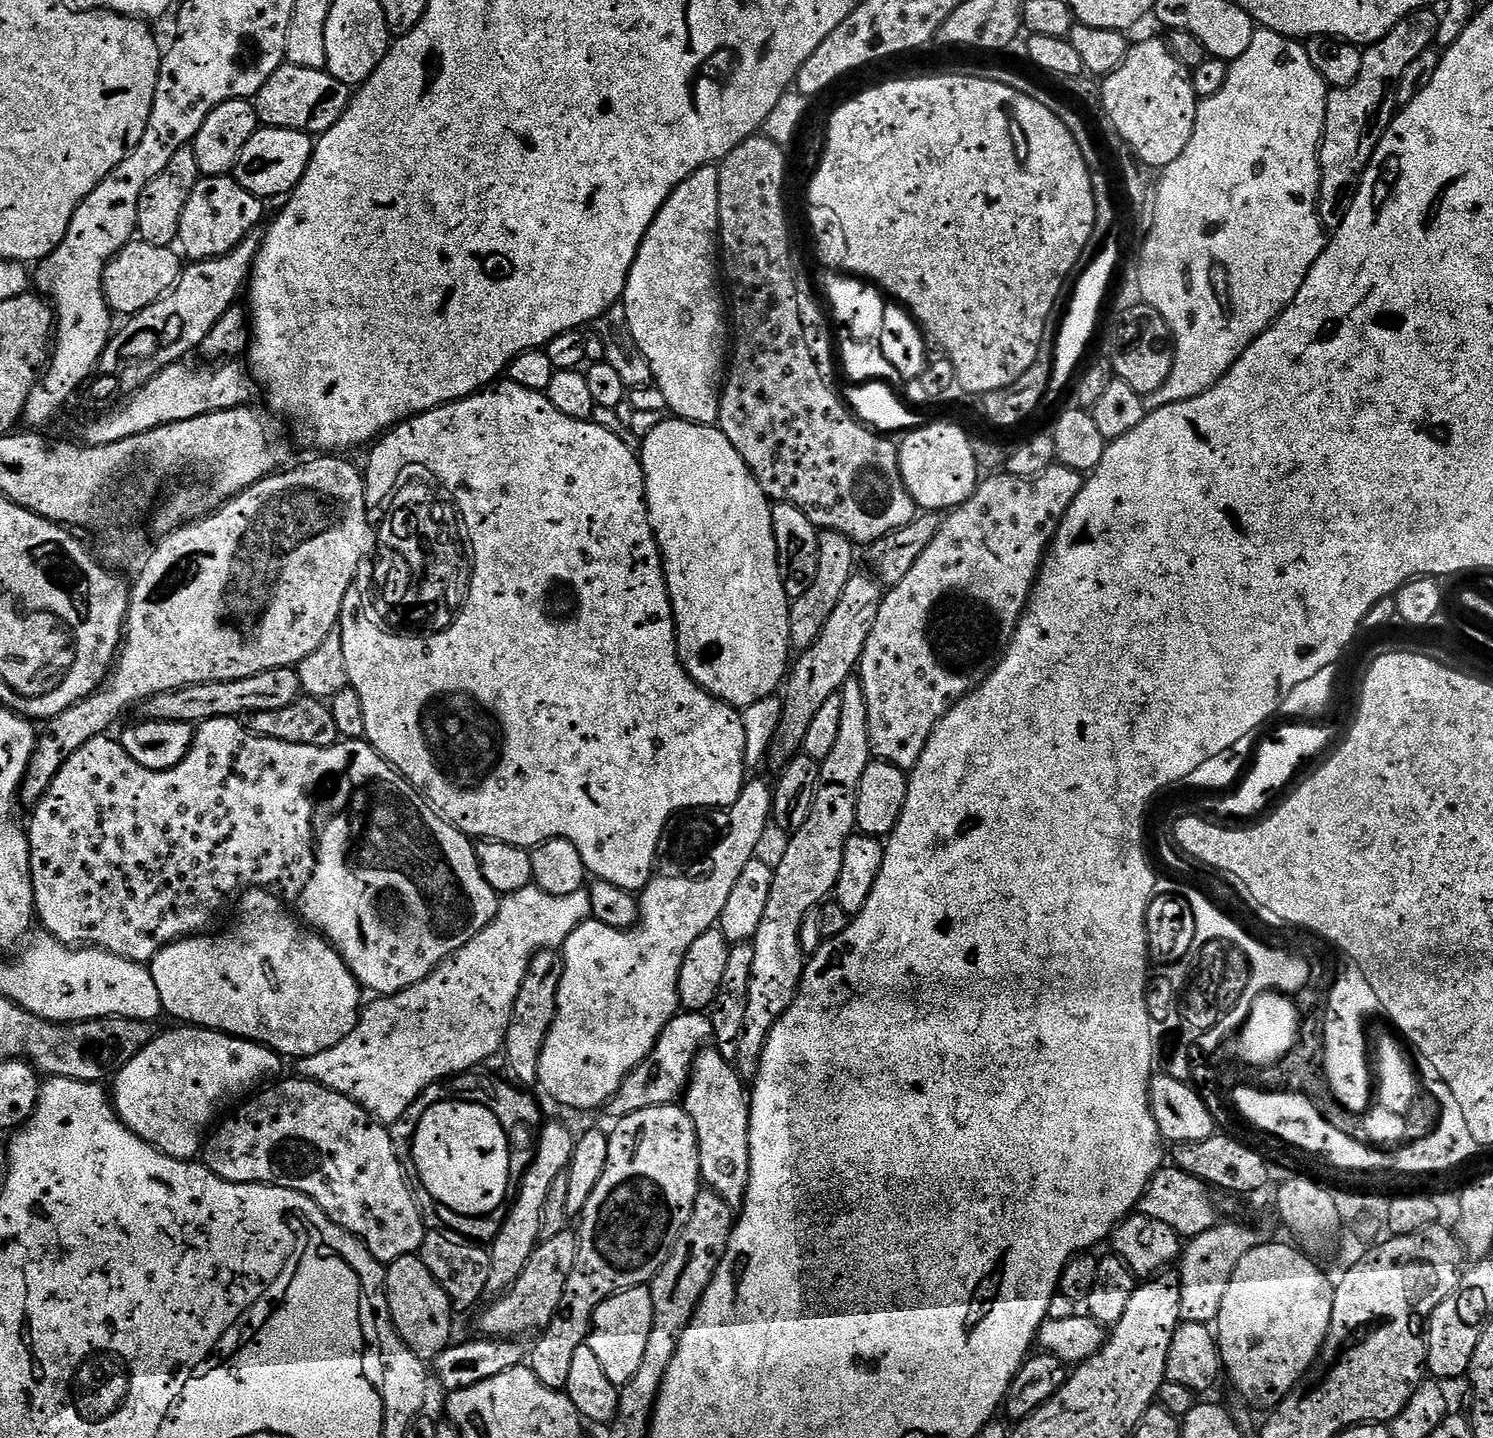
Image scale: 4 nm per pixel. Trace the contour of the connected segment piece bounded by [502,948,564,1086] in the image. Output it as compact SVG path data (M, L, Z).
M543 948L538 955L532 957L526 978L522 982L522 990L518 990L518 998L514 1002L508 1030L504 1034L502 1056L508 1059L509 1070L521 1080L519 1081L521 1085L537 1083L538 1062L542 1054L542 1046L556 1017L558 986L562 986L563 973L563 955L555 948Z

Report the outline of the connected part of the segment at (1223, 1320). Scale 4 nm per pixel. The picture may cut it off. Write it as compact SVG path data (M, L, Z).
M1262 1242L1250 1250L1250 1254L1238 1262L1238 1270L1234 1270L1230 1286L1226 1286L1222 1310L1214 1321L1216 1339L1220 1341L1223 1375L1236 1387L1242 1399L1249 1400L1244 1402L1249 1405L1261 1404L1265 1410L1279 1404L1285 1394L1308 1375L1320 1349L1324 1347L1330 1314L1334 1310L1333 1281L1328 1281L1327 1274L1312 1261L1315 1259L1311 1255L1296 1248L1288 1244Z

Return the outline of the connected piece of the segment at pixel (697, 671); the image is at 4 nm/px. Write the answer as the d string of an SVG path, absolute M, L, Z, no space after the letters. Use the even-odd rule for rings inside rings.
M664 418L648 436L643 437L641 448L638 448L640 465L644 467L644 496L648 499L648 517L652 523L652 533L656 535L656 544L660 548L660 562L664 565L664 577L668 587L668 597L672 603L672 613L676 619L676 651L689 676L700 687L711 692L720 700L725 700L737 710L754 706L754 702L762 702L762 698L773 695L783 685L790 671L790 626L788 625L788 609L790 601L782 586L782 578L778 570L778 546L774 542L774 526L772 525L772 504L768 495L758 486L752 471L742 462L742 454L730 446L730 438L722 434L719 427L706 424L691 424L689 420Z

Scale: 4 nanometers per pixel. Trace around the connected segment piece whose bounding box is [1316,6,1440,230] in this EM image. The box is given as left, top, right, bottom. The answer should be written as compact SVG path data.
M1426 7L1419 12L1412 12L1394 30L1390 30L1378 42L1367 45L1363 49L1362 70L1358 70L1358 78L1350 82L1345 88L1332 88L1328 93L1326 106L1326 122L1324 123L1324 137L1320 140L1320 200L1316 209L1320 212L1320 222L1325 229L1334 230L1342 226L1346 214L1356 197L1360 179L1364 176L1369 162L1374 158L1374 150L1378 150L1378 142L1382 142L1382 134L1390 126L1392 117L1398 111L1396 87L1402 82L1402 74L1428 48L1436 44L1436 35L1440 17L1431 7Z

